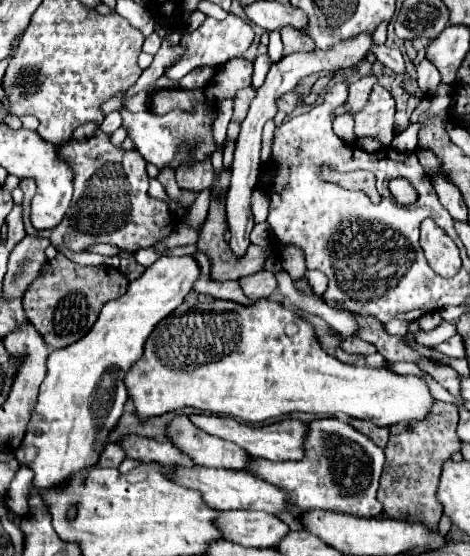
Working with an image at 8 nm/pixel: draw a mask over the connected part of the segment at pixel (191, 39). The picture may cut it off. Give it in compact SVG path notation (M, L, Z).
M228 16L226 20L204 20L200 24L200 28L194 30L192 34L182 34L182 42L186 44L186 54L172 68L166 70L166 76L170 80L176 80L178 82L188 72L192 72L194 68L226 64L228 60L242 56L250 48L252 40L254 40L252 28L244 20L240 20L238 16Z

